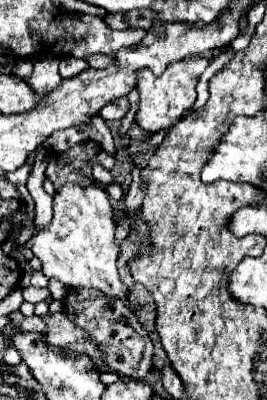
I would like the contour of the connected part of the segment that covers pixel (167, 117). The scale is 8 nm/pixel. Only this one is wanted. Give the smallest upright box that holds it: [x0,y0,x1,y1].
[135,57,209,133]

